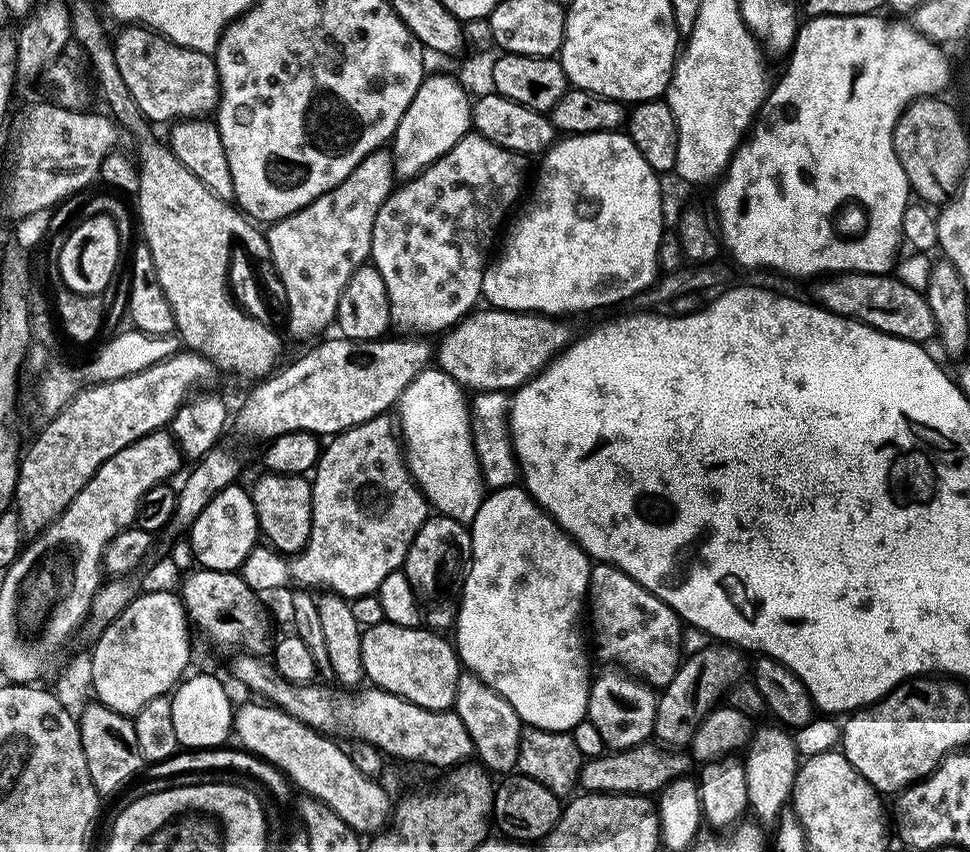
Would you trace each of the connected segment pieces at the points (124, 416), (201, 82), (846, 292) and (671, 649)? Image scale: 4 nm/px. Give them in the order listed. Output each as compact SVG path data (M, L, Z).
M181 350L170 359L151 364L133 375L123 376L121 379L97 381L80 389L68 401L67 406L61 408L23 453L20 462L19 478L16 479L15 494L13 496L14 510L19 516L19 525L23 531L27 528L37 528L44 532L50 522L57 519L77 496L78 491L97 472L98 466L118 453L120 449L140 440L148 433L159 431L167 427L189 394L194 390L206 390L214 383L218 369L204 355L197 352Z
M124 26L119 30L112 46L114 58L118 58L118 70L145 120L175 122L215 113L220 99L220 79L215 59L209 53L178 46L143 26Z
M841 272L819 279L812 290L811 299L837 316L860 321L882 333L927 343L936 333L934 316L928 300L914 287L907 286L897 275L868 272Z
M603 562L593 563L590 570L586 604L590 612L592 608L596 648L606 659L617 660L621 669L643 678L652 686L666 685L674 678L682 663L682 621L672 607L627 576L621 568Z

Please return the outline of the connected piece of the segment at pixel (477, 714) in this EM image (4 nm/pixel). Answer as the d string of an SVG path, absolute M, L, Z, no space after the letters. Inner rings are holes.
M464 674L461 675L458 682L454 710L458 714L458 718L462 718L462 726L466 726L466 730L470 734L472 746L479 763L492 774L496 774L496 772L504 772L500 774L511 773L516 768L520 733L522 731L522 721L519 714L514 710L514 706L510 706L510 702L506 702L506 698L502 698L494 689L486 686L486 682L482 682L479 676Z

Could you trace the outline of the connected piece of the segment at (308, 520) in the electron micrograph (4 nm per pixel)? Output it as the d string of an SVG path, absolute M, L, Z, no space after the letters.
M265 471L263 475L250 488L263 539L265 536L268 539L265 541L281 554L301 552L308 544L314 523L313 485L307 475L291 476L270 471Z

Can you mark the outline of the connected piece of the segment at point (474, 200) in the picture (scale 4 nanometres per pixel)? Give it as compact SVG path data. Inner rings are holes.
M469 134L433 164L426 166L426 170L405 179L401 188L400 185L393 187L374 218L370 260L378 274L382 274L382 282L386 282L395 327L405 328L408 334L440 334L459 323L481 303L484 270L490 263L488 251L492 248L492 239L500 223L502 228L521 199L524 160L519 152L498 146L485 136Z

